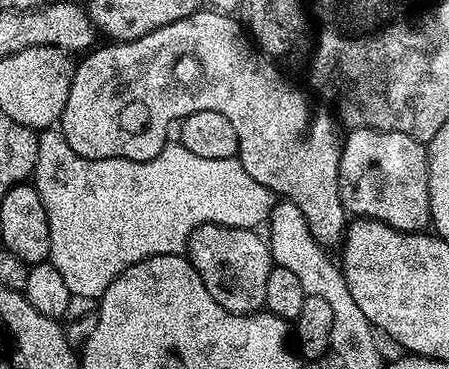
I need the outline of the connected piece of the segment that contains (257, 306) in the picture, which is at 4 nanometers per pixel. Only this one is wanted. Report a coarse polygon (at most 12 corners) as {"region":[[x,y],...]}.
{"region":[[202,225],[185,253],[225,311],[264,308],[256,230]]}

